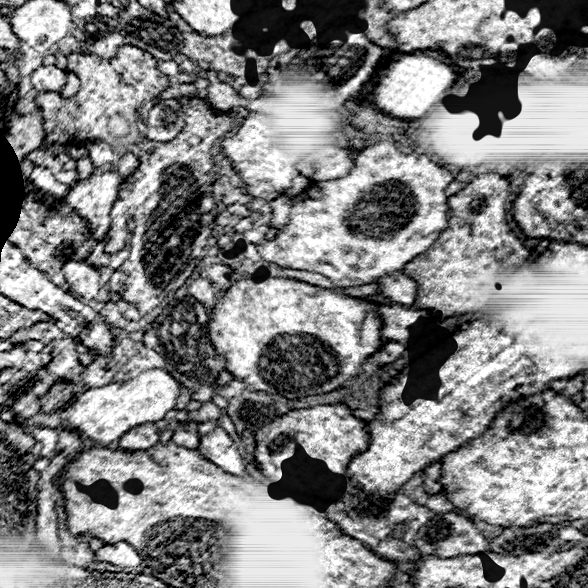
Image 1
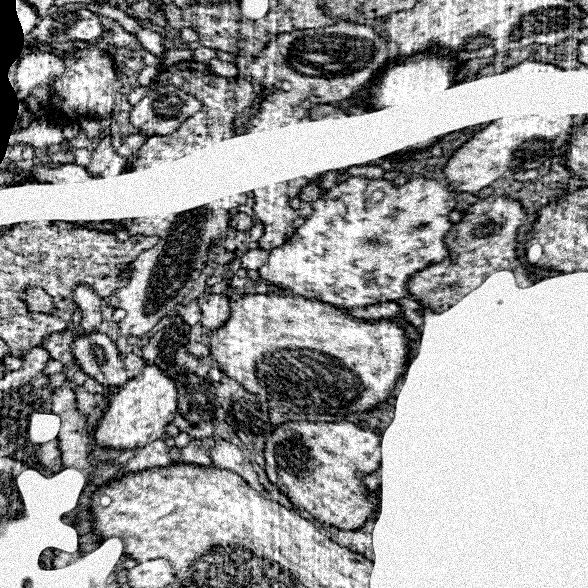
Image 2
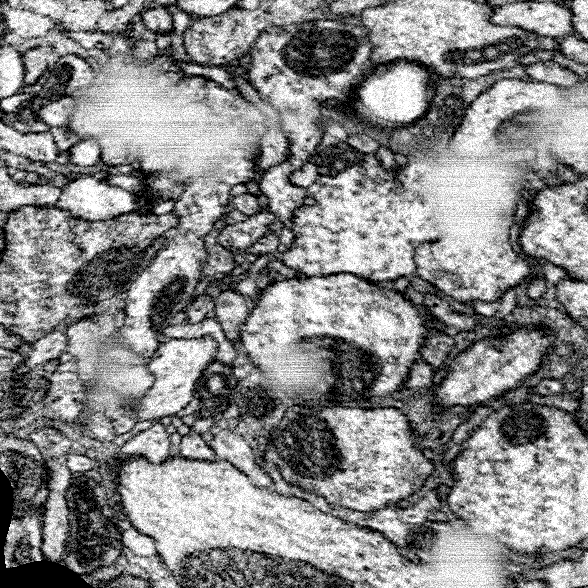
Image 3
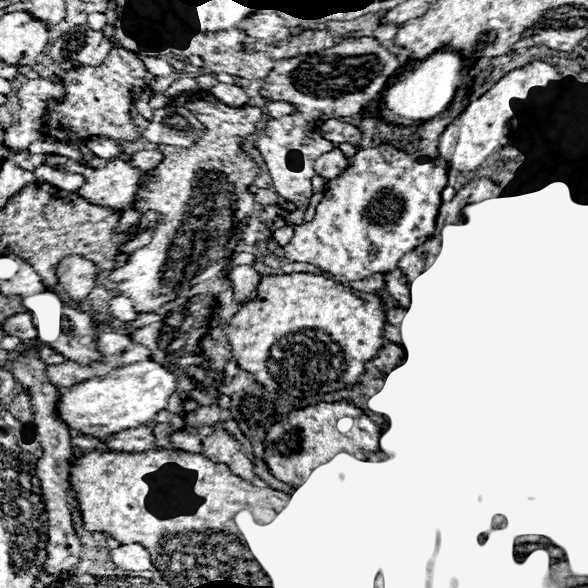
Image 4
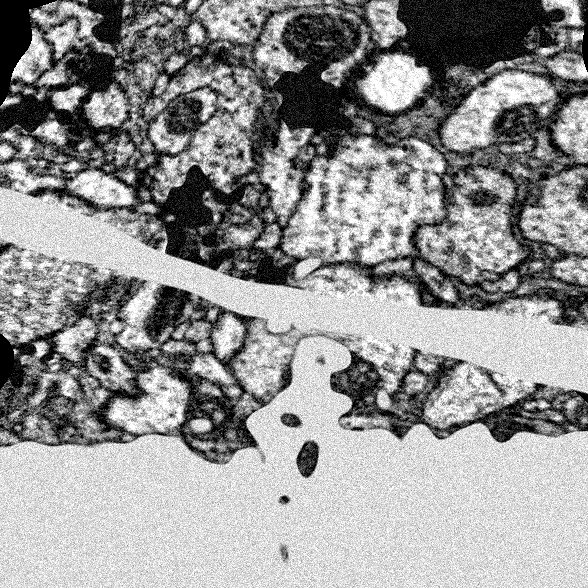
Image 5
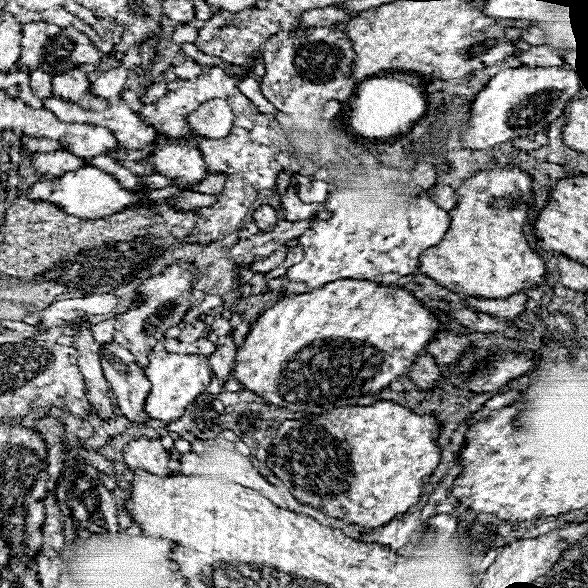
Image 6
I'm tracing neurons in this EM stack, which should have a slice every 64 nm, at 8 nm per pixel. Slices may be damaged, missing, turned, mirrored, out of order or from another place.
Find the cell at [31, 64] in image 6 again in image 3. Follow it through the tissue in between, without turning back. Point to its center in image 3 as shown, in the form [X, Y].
[36, 60]

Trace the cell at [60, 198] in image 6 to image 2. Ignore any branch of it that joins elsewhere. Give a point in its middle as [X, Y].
[71, 177]

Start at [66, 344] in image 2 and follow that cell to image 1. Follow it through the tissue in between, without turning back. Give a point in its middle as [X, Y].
[44, 331]

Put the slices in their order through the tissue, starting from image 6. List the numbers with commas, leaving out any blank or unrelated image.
6, 3, 5, 2, 4, 1

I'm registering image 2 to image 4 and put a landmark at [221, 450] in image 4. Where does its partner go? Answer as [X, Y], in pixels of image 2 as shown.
[224, 458]

